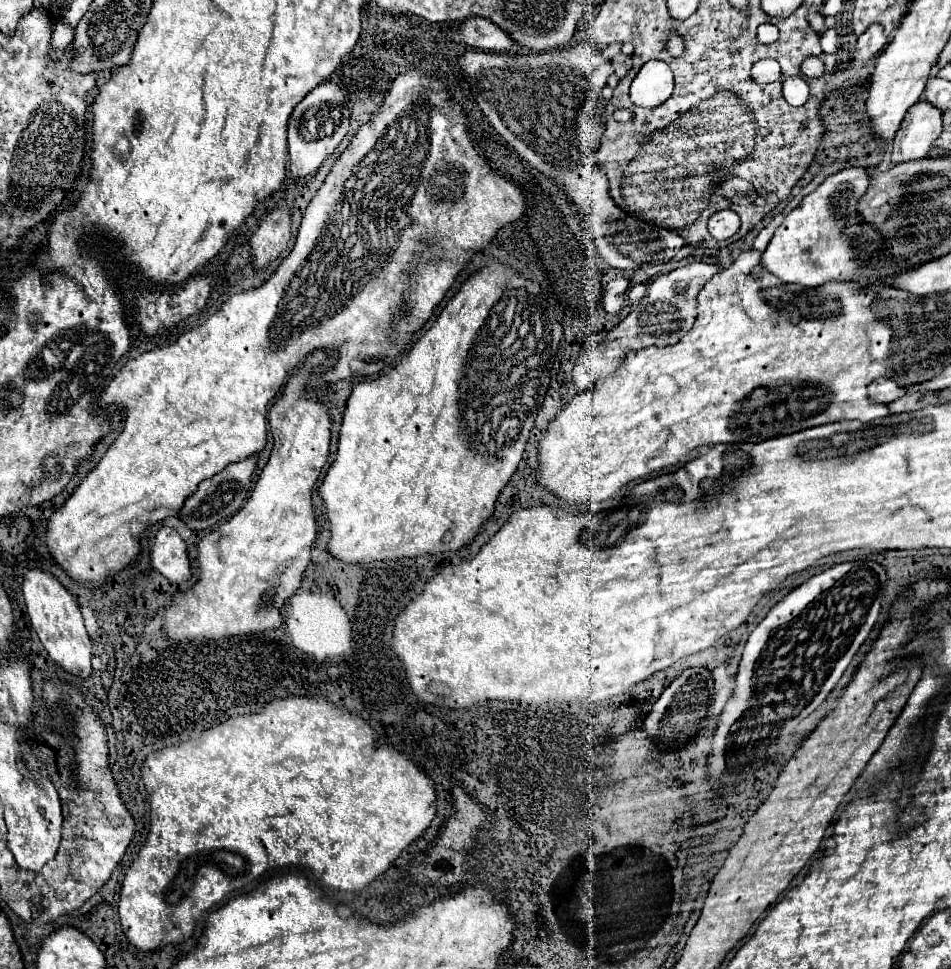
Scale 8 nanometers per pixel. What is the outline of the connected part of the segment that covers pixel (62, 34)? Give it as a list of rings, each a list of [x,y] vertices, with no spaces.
[[[62,19],[54,25],[54,33],[52,33],[52,39],[50,39],[50,47],[54,47],[56,51],[62,51],[66,49],[70,43],[72,43],[72,37],[74,35],[74,29],[68,27]]]

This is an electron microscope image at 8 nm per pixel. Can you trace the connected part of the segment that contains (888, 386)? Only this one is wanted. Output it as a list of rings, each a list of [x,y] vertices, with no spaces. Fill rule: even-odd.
[[[886,377],[876,379],[876,381],[872,383],[872,387],[868,387],[868,389],[870,389],[872,399],[874,399],[874,401],[880,401],[880,403],[890,403],[890,401],[894,401],[894,399],[890,397],[892,393],[896,393],[896,397],[900,397],[900,395],[904,393],[904,387],[900,387],[898,383],[894,383],[894,381],[886,379]],[[874,395],[878,395],[878,397],[874,397]]]

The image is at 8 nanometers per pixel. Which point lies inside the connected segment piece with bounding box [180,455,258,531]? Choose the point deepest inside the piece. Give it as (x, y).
(221, 497)

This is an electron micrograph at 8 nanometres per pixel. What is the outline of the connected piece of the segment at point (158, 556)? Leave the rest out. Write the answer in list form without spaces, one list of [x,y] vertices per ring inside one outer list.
[[[162,525],[158,529],[150,559],[154,569],[172,583],[184,583],[192,577],[186,543],[172,527]]]

